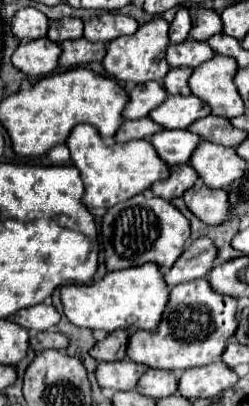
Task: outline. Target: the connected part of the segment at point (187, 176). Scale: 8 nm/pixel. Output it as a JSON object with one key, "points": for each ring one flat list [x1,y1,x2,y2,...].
{"points":[[189,163,173,165,171,177,161,181,161,183,155,183,151,189,157,197,175,199,175,197,181,197,187,189,191,189,197,179,199,179,199,175,197,175,197,171,193,171,193,167]]}

